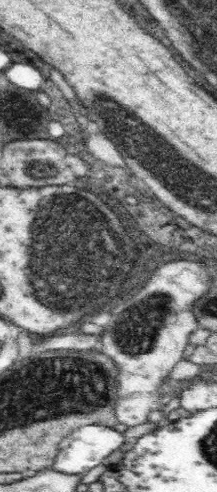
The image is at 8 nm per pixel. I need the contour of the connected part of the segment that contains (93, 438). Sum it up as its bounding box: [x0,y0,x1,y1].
[53,424,124,474]

